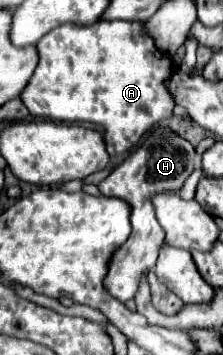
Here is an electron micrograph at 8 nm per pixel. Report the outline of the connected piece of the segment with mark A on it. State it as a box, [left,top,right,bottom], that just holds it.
[22,19,176,155]

